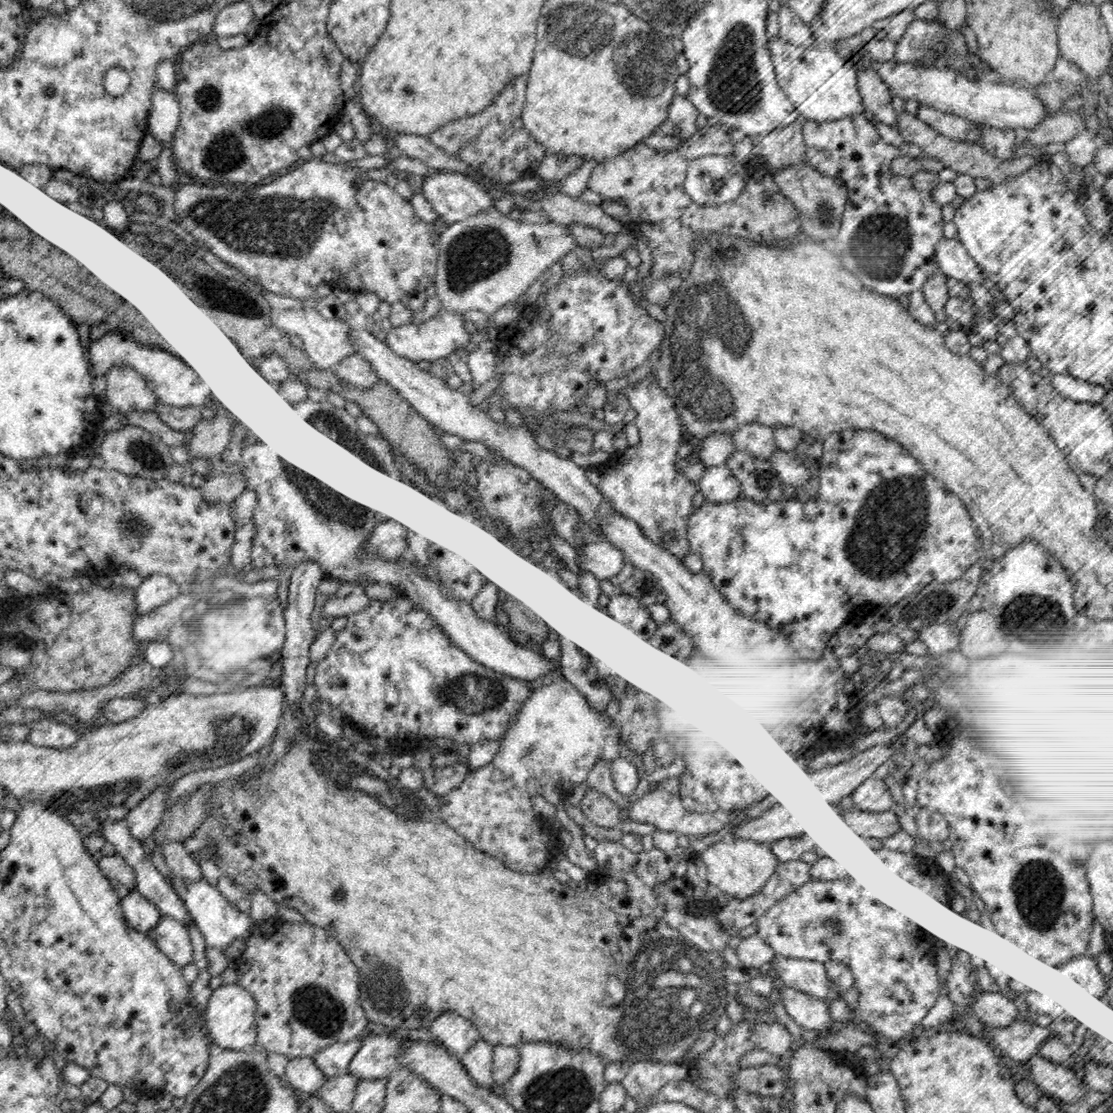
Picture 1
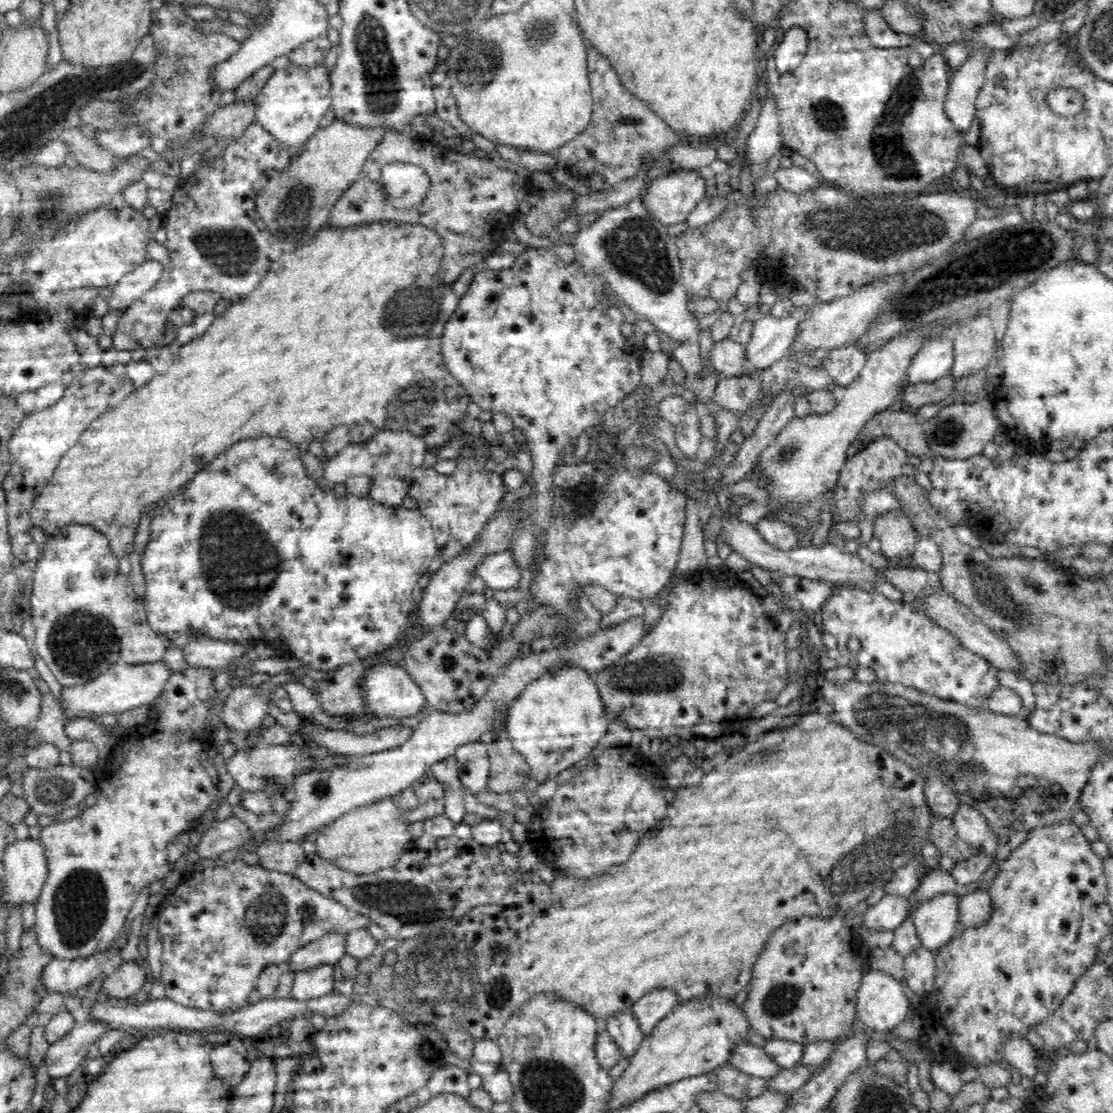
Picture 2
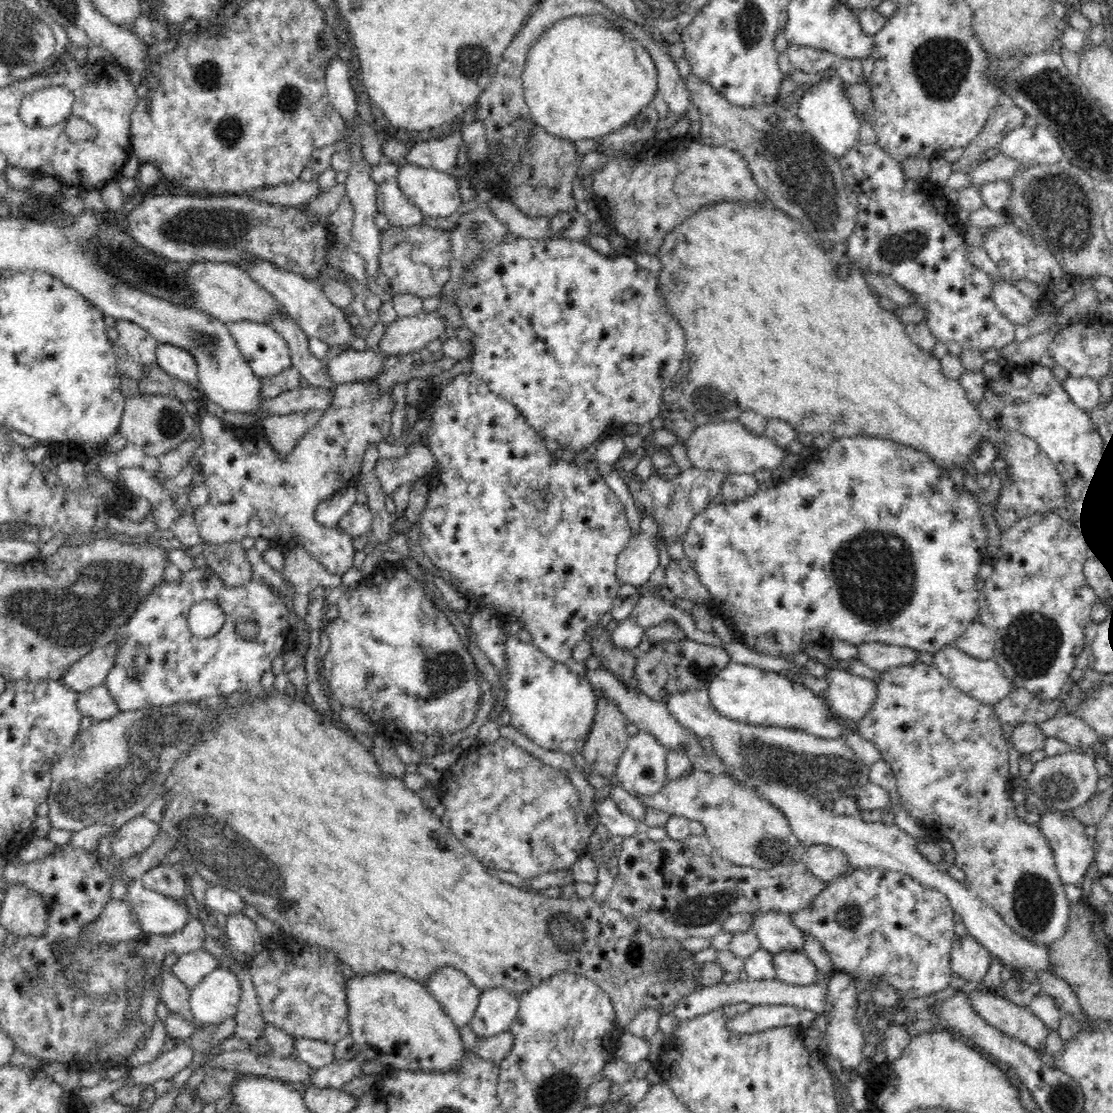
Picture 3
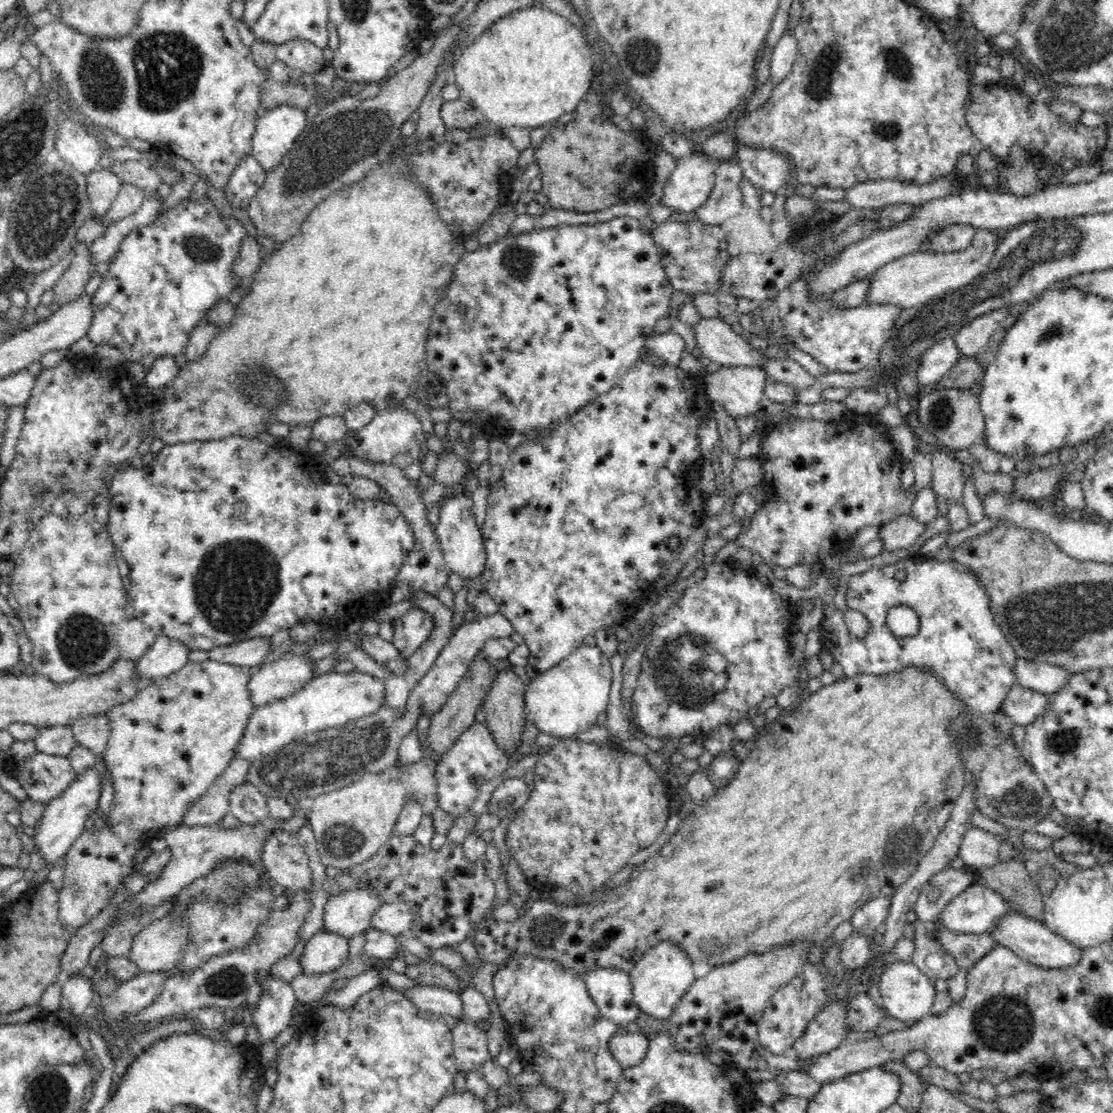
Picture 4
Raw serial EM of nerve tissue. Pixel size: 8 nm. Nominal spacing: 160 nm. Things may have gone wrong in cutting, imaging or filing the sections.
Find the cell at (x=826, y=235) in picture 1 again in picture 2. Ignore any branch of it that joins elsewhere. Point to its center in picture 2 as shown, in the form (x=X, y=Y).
(x=298, y=201)

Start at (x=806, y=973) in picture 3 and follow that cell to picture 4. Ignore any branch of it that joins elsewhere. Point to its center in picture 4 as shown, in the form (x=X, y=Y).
(x=326, y=951)

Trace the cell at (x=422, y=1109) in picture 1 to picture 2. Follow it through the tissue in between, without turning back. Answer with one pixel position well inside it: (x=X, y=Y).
(x=722, y=1109)

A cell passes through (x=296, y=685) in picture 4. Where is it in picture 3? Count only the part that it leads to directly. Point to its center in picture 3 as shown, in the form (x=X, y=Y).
(x=849, y=697)

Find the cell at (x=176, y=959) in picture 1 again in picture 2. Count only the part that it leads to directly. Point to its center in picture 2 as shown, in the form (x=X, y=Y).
(x=936, y=921)

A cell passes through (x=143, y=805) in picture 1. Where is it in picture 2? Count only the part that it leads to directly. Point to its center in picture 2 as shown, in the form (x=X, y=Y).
(x=972, y=827)

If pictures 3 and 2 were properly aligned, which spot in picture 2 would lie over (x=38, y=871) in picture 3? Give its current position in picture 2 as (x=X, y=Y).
(x=1074, y=871)

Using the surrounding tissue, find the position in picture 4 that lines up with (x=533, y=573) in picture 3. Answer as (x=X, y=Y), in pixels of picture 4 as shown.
(x=579, y=573)

